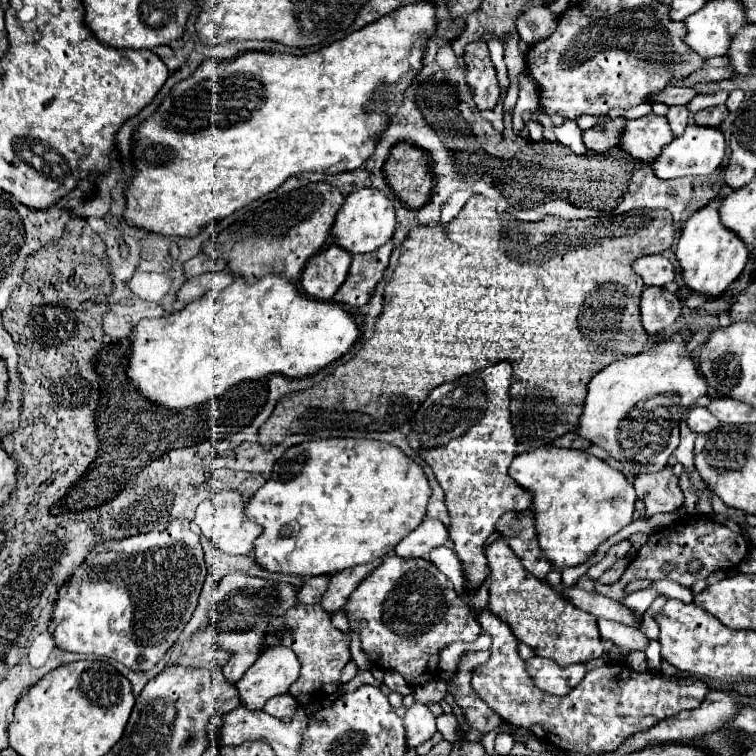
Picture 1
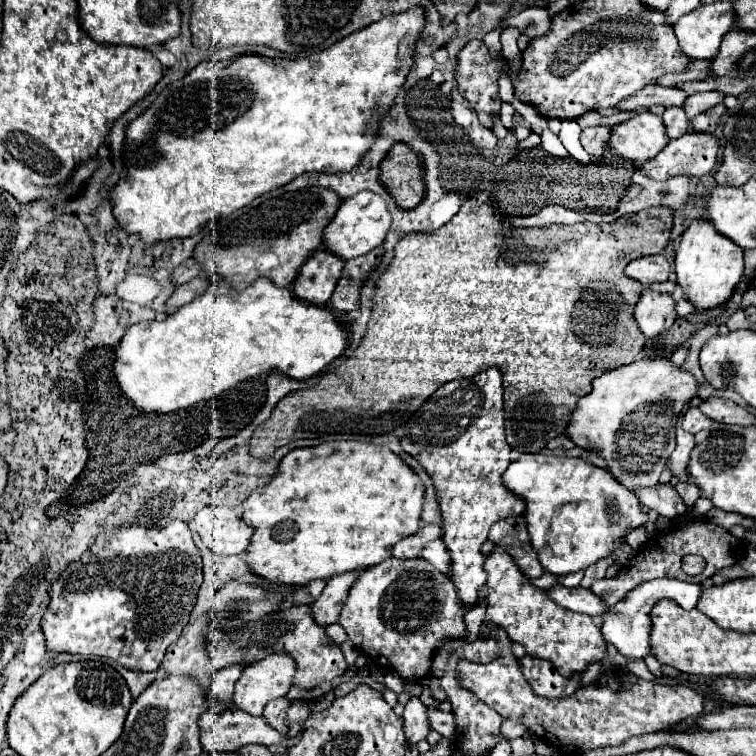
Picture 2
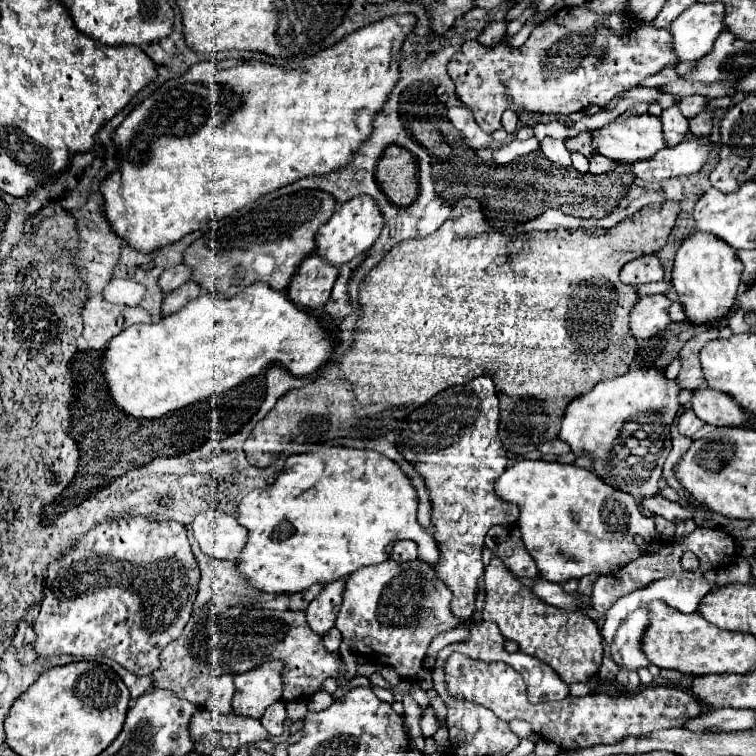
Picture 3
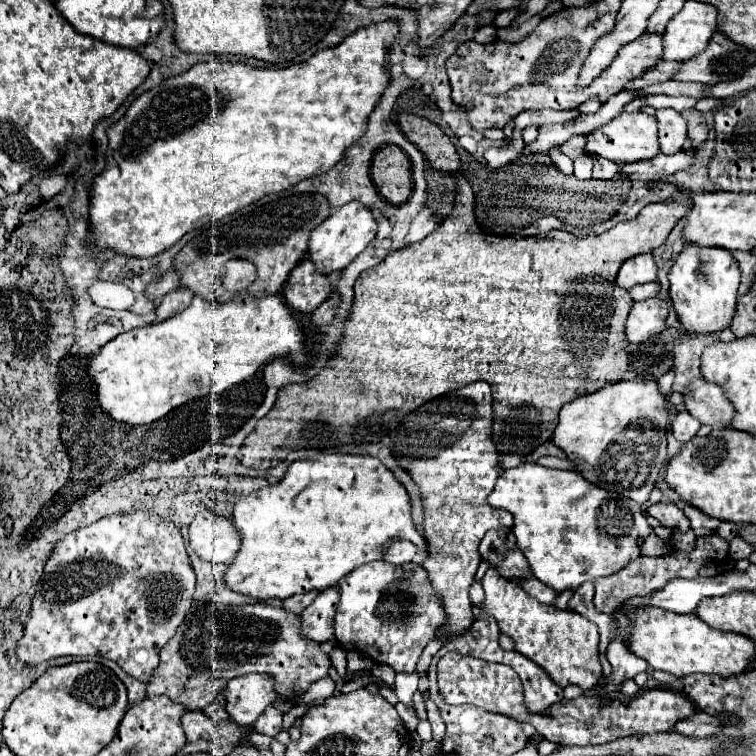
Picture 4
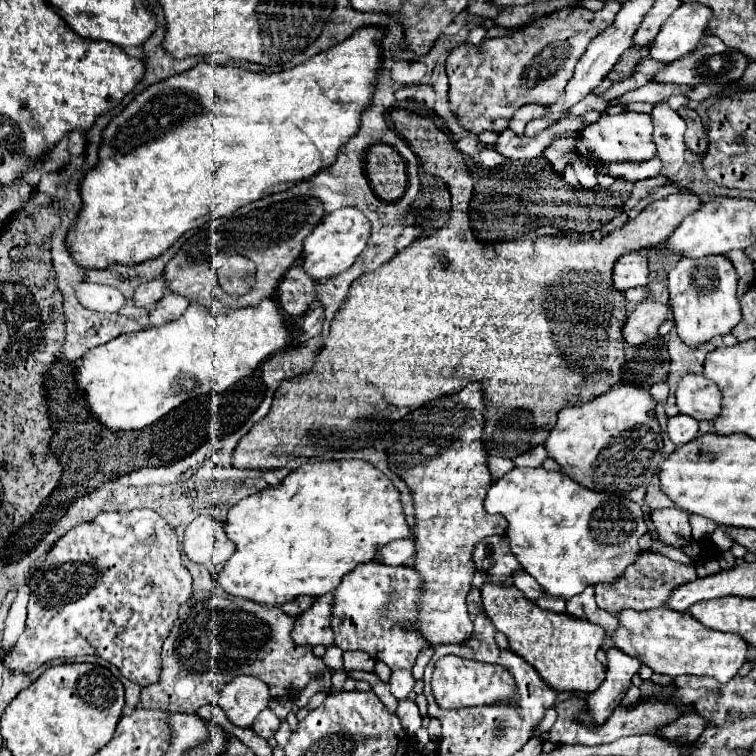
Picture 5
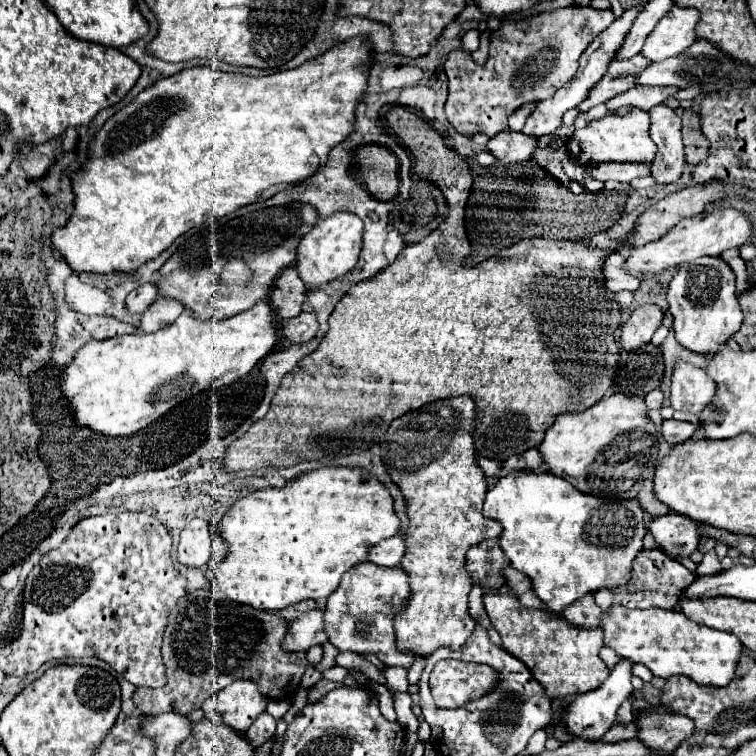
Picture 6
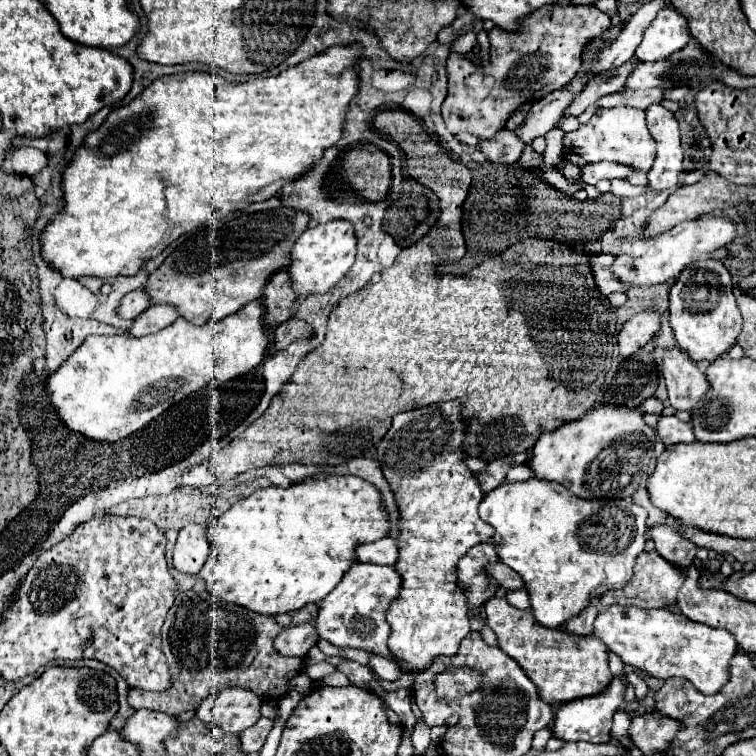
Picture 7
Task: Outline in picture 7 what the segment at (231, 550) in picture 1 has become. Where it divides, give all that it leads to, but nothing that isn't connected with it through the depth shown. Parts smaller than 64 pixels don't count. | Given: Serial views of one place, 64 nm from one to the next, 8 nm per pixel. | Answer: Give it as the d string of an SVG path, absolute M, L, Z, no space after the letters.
M188 524L180 530L178 540L172 550L172 568L182 574L198 574L204 566L210 552L210 544L206 542L206 528L198 524Z

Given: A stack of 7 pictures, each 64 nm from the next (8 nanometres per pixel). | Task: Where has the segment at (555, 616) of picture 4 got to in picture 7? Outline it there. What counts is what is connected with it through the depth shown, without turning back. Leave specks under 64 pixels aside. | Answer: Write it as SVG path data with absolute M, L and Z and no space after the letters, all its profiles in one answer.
M492 598L486 604L486 624L498 636L498 648L518 662L526 676L538 686L538 696L546 704L596 696L612 682L608 648L594 636L580 638L564 634L562 630L542 630L530 610L516 610L506 598Z

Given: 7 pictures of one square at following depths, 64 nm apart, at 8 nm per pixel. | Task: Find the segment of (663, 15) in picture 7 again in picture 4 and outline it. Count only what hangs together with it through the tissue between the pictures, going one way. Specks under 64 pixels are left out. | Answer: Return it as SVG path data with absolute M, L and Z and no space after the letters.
M686 2L684 8L668 22L664 34L662 34L662 60L676 60L684 62L686 58L692 58L692 54L698 54L706 48L706 42L710 42L710 36L716 32L716 8L704 2Z

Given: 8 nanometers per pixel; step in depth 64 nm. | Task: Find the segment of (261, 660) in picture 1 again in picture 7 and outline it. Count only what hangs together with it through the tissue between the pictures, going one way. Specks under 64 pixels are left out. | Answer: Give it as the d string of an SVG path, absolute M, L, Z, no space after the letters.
M242 688L220 690L216 704L212 708L210 728L222 732L240 734L242 730L254 726L260 718L260 698Z

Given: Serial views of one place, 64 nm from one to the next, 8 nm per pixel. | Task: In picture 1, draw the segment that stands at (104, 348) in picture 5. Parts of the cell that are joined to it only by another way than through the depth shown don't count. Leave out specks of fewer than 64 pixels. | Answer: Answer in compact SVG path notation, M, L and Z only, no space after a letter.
M266 274L254 284L234 280L222 292L210 290L206 296L164 318L140 320L130 336L126 378L138 394L152 404L188 408L224 394L242 380L254 380L268 374L282 374L288 378L312 376L346 354L358 336L358 324L342 306L302 296L294 282L288 282L280 274Z

